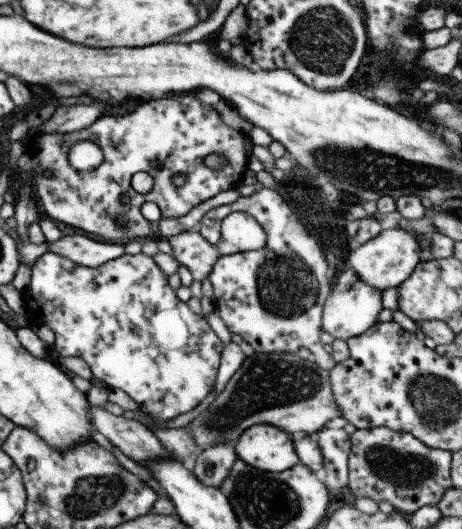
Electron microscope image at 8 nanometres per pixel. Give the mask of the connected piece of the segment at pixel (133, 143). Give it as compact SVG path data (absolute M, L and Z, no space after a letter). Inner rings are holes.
M186 94L160 100L143 99L142 105L126 115L103 114L85 129L29 138L24 145L25 152L39 163L32 171L34 189L47 216L125 246L133 239L155 238L150 221L141 214L143 203L153 201L163 218L178 218L217 193L238 188L251 155L245 147L246 137L241 131L227 127L211 104L201 103L195 94ZM79 141L93 141L101 147L104 158L97 169L77 171L71 167L67 155ZM213 153L225 157L225 167L215 171L205 165L205 157ZM159 161L161 167L152 167L152 163ZM139 171L153 177L153 188L146 194L139 194L131 187L131 177ZM174 175L185 175L183 187L173 185ZM123 197L128 198L128 204L122 203Z

